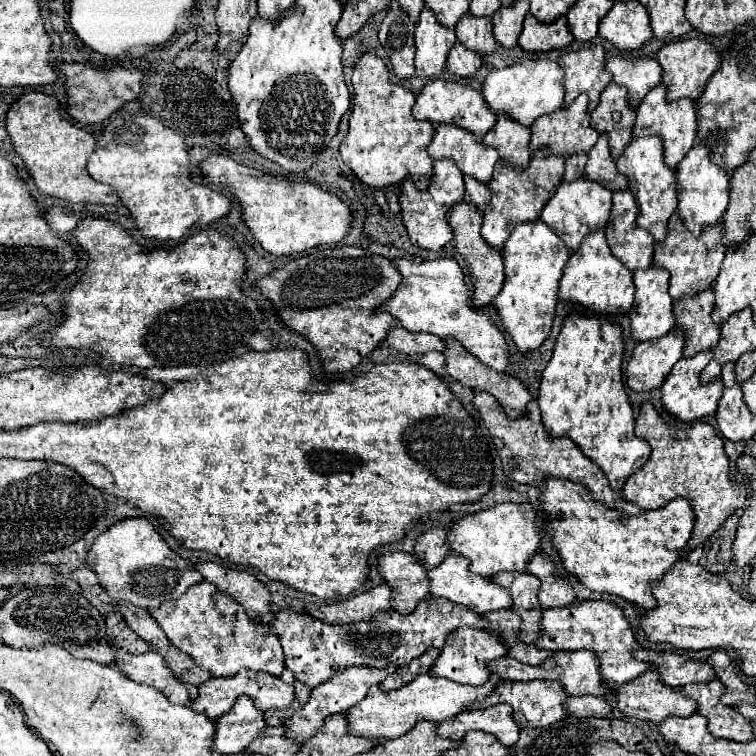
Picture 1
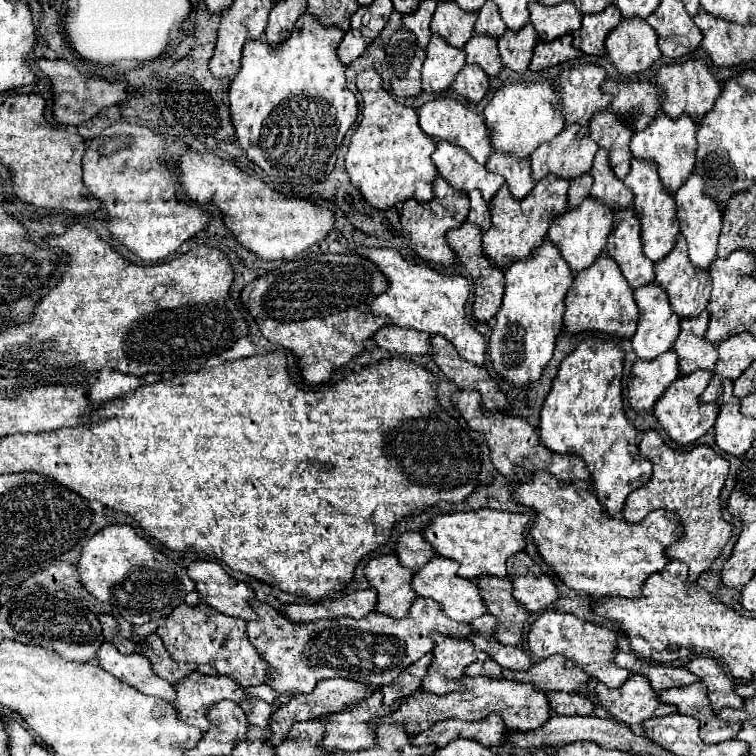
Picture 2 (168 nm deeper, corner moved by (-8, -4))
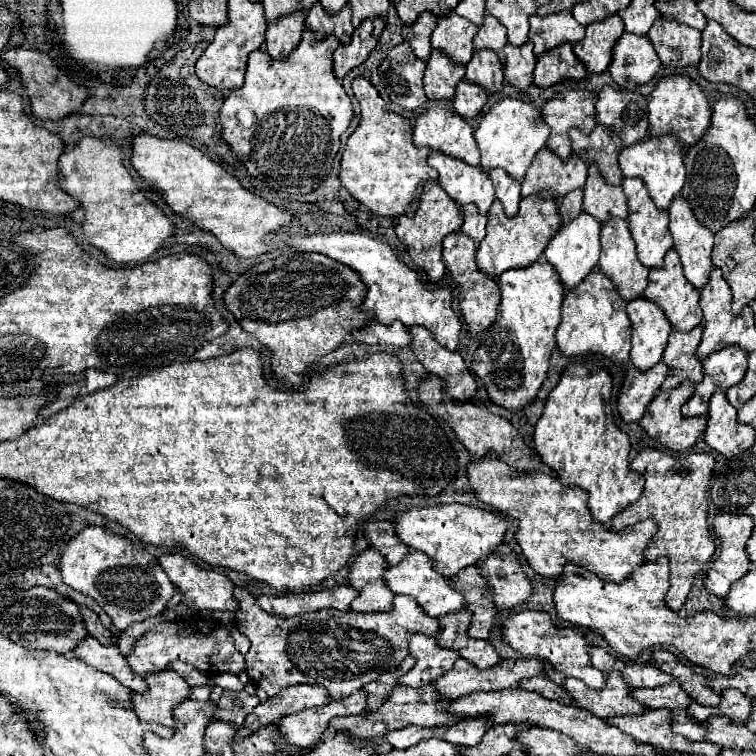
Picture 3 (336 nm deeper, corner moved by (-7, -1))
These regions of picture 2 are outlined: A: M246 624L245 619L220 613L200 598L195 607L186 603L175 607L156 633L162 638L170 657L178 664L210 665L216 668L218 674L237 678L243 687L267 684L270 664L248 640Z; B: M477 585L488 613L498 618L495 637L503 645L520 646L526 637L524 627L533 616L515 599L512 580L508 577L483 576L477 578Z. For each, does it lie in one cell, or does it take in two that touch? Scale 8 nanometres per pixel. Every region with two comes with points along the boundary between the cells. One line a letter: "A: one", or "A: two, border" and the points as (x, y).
A: one
B: one

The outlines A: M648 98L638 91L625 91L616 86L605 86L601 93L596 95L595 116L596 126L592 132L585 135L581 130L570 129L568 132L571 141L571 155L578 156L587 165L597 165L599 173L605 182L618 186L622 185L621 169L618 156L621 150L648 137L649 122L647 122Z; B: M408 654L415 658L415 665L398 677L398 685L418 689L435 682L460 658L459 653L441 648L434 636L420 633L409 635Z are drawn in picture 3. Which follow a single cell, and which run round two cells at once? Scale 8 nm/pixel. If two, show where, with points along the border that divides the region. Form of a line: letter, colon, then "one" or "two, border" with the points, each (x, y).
A: two, border (596, 125), (602, 124), (608, 127), (617, 136), (623, 147)
B: one

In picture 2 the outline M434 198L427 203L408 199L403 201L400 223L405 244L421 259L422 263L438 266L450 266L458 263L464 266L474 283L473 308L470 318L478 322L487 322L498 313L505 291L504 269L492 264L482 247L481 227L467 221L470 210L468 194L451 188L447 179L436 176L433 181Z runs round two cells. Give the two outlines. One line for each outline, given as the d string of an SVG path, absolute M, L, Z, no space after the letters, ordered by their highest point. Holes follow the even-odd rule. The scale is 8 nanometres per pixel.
M440 174L433 181L433 192L434 198L427 203L416 199L403 201L402 212L399 213L402 235L405 244L416 253L422 263L447 267L456 263L454 251L447 241L447 233L467 220L470 202L468 194L455 191Z
M464 221L458 228L450 229L447 233L447 241L454 251L456 263L464 266L469 277L474 283L473 308L470 309L470 318L478 322L487 322L498 313L505 291L504 269L492 264L482 247L483 232L481 227L471 221Z

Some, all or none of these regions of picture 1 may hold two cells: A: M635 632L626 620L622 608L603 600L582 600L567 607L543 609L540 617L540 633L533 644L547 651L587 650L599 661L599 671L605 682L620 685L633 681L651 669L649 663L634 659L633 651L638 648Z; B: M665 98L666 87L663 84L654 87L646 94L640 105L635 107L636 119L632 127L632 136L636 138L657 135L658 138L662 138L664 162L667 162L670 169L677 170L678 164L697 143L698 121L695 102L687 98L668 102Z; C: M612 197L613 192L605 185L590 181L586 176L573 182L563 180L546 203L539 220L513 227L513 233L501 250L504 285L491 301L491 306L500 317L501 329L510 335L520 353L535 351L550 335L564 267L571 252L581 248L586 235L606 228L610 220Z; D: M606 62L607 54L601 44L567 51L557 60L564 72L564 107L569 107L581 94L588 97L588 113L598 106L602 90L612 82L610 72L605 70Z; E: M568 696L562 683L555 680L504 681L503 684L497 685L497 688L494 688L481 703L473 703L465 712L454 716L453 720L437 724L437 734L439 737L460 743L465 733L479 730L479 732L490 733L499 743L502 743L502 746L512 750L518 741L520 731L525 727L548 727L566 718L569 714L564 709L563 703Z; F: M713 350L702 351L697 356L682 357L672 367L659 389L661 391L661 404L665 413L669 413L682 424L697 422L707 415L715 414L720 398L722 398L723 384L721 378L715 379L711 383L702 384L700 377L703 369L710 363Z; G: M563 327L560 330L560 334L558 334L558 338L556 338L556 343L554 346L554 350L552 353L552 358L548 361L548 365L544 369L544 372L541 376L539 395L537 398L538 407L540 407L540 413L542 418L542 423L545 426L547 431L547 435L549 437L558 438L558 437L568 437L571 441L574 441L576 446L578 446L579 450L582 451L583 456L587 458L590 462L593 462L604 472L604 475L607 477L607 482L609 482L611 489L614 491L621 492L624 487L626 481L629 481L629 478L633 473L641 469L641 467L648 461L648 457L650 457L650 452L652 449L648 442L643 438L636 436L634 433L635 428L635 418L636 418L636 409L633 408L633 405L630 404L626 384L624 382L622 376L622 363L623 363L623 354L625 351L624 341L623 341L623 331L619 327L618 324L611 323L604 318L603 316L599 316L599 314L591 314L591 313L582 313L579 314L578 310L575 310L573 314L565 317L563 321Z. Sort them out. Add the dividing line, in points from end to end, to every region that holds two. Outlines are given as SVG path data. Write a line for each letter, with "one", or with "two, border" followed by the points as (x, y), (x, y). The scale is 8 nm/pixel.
A: one
B: one
C: two, border (539, 220), (563, 242), (570, 252)
D: one
E: two, border (468, 709), (484, 708), (492, 704), (505, 702), (512, 710), (513, 720), (521, 729)
F: one
G: one

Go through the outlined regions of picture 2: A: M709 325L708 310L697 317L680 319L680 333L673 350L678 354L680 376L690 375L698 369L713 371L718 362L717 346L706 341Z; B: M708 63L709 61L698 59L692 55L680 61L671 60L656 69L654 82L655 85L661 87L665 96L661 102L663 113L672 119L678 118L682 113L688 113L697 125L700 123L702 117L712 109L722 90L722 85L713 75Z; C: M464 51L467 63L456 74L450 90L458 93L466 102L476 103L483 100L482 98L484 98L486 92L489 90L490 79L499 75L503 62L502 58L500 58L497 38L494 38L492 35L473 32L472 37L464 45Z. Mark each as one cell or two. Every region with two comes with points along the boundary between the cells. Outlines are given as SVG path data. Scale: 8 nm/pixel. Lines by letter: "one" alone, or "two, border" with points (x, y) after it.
A: one
B: one
C: two, border (467, 62), (477, 64), (490, 78)

